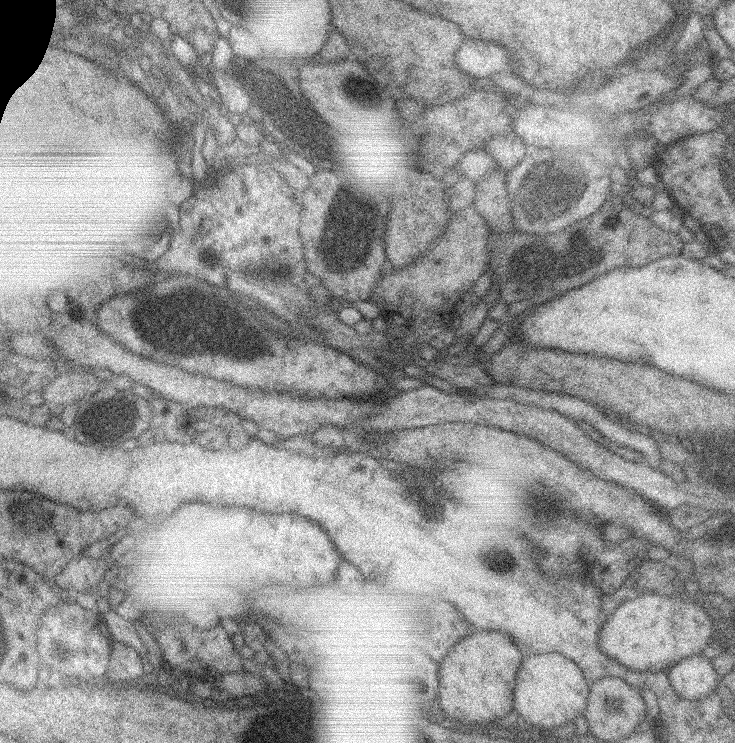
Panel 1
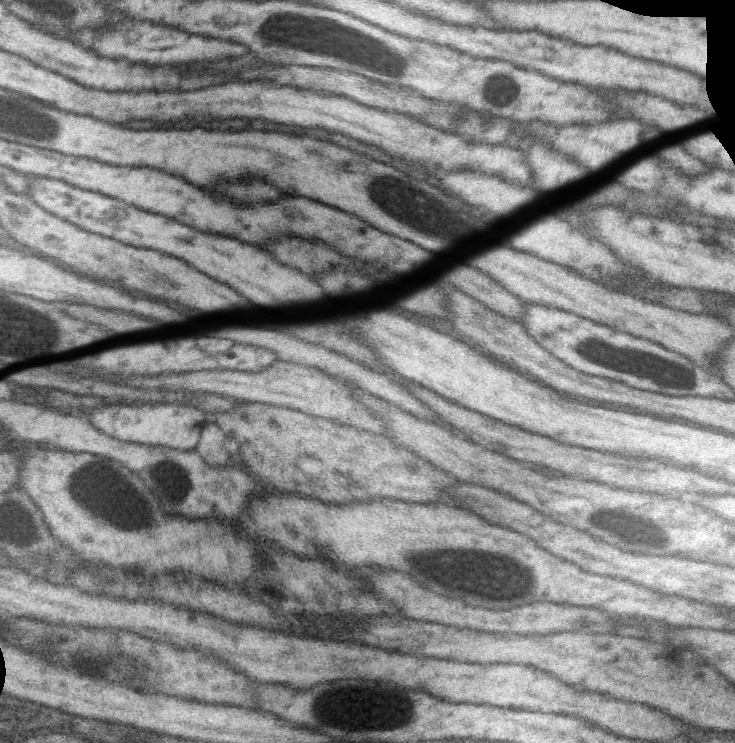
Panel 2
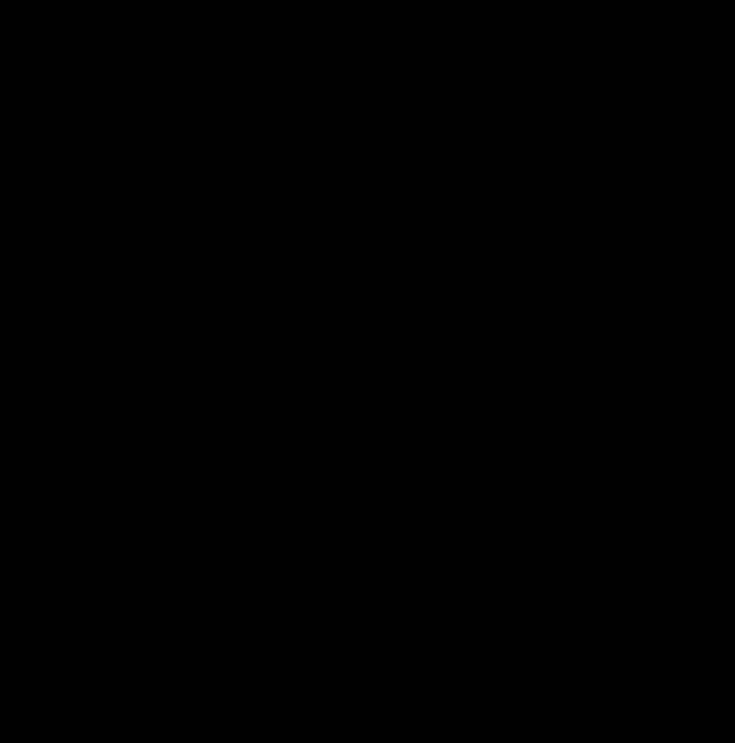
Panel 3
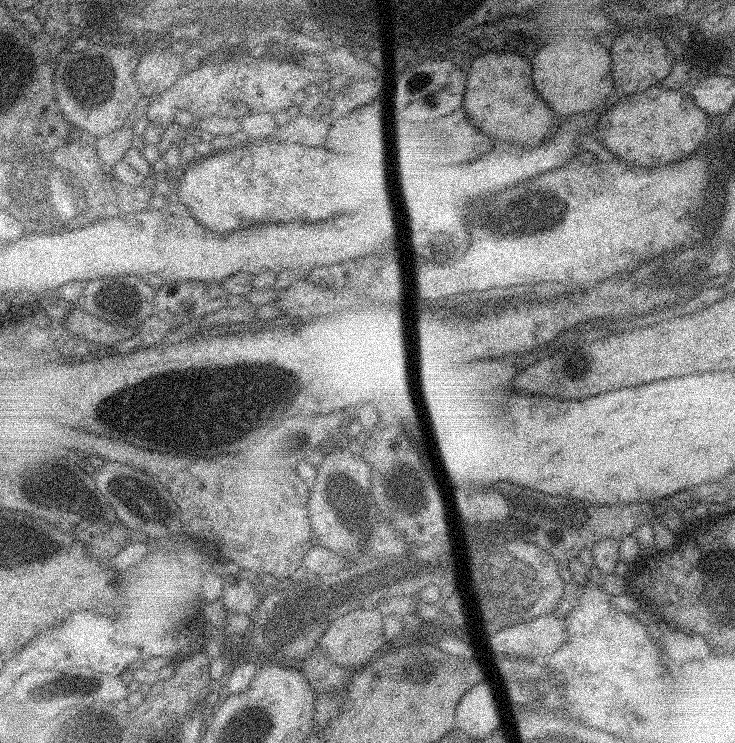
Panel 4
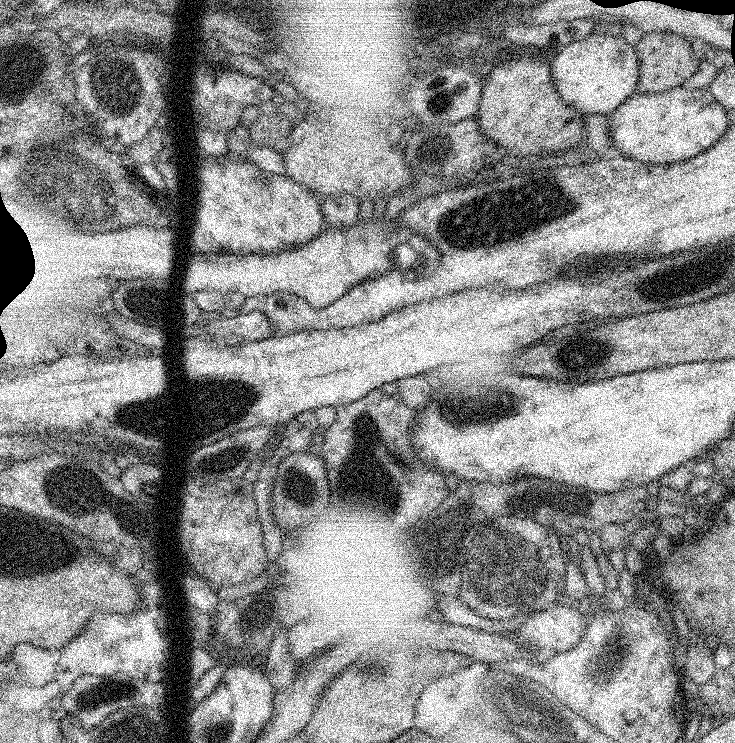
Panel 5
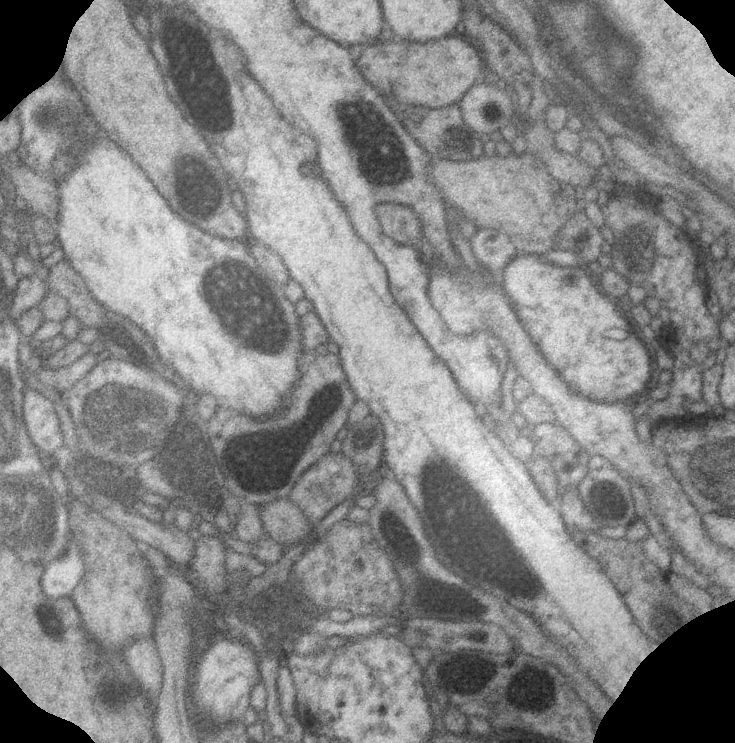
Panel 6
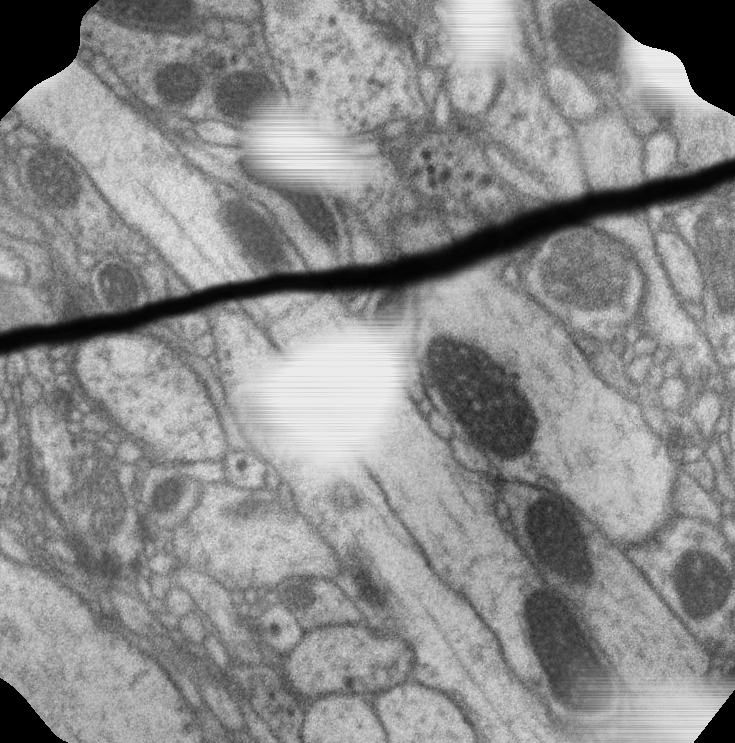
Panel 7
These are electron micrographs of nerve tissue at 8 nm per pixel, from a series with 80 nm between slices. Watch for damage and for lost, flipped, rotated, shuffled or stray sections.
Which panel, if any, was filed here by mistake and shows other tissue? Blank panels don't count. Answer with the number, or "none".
2

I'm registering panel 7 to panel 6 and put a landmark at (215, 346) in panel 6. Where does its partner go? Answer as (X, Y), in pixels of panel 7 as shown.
(513, 355)

